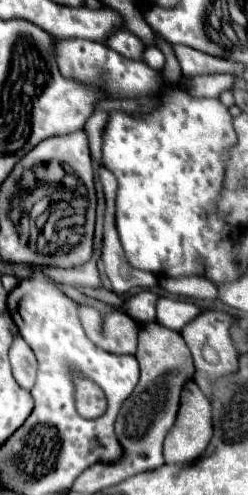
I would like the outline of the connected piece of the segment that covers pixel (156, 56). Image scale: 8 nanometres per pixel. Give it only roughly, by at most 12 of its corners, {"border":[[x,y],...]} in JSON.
{"border":[[157,46],[145,50],[145,64],[161,70],[165,56]]}

